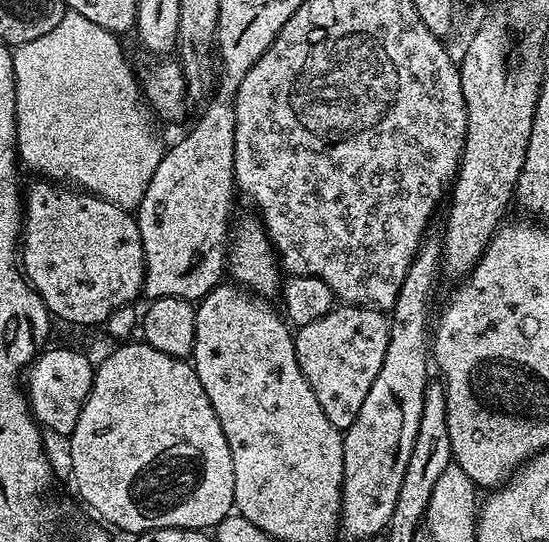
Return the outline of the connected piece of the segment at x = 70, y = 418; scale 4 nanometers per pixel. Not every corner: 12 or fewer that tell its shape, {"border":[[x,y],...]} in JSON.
{"border":[[42,350],[27,370],[34,422],[72,434],[93,387],[77,350]]}

